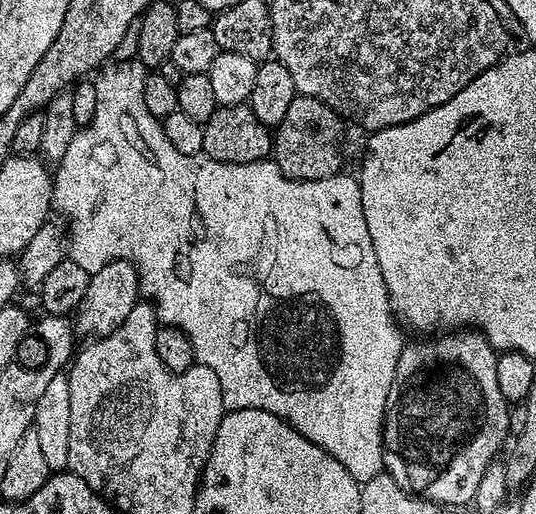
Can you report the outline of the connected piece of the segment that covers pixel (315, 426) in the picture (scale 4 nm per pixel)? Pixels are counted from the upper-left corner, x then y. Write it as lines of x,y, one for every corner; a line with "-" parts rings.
137,59
119,60
112,60
98,70
93,81
97,91
97,111
93,111
91,122
73,135
73,143
69,143
65,155
53,169
53,205
57,213
67,217
69,226
66,256
88,275
101,271
101,267
110,261
128,261
135,266
139,273
139,288
146,296
148,293
152,297
148,298
155,306
156,318
162,324
185,331
189,343
193,343
196,362
209,367
209,371
217,375
224,410
269,411
305,435
309,443
317,443
317,447
329,451
329,455
333,455
333,459
337,459
337,463
341,463
355,481
362,483
373,479
373,475
384,472
383,412
389,399
389,387
393,387
393,375
397,371
397,359
403,350
405,337
399,334
401,326
391,311
385,279
381,279
381,267
377,267
373,239
369,239
369,227
365,227
358,180
354,176
340,175
316,181
291,181
271,159
234,165
214,161
206,155
181,155
181,151
169,143
162,120
149,115
145,107
147,66

